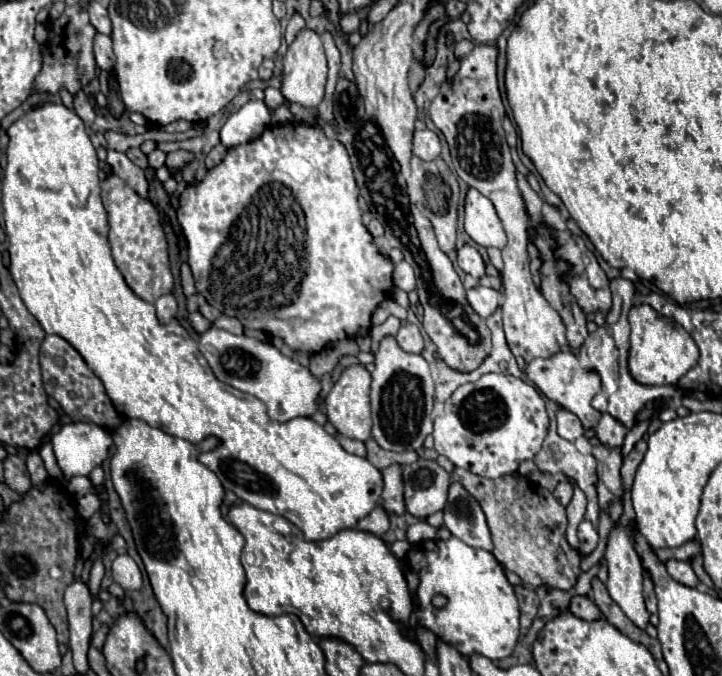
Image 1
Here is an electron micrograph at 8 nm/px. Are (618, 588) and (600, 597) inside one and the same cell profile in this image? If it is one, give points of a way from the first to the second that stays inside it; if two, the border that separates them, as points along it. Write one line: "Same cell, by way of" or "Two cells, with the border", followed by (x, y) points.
Two cells, with the border (606, 584), (609, 596), (618, 604), (623, 614), (637, 628), (645, 630)

